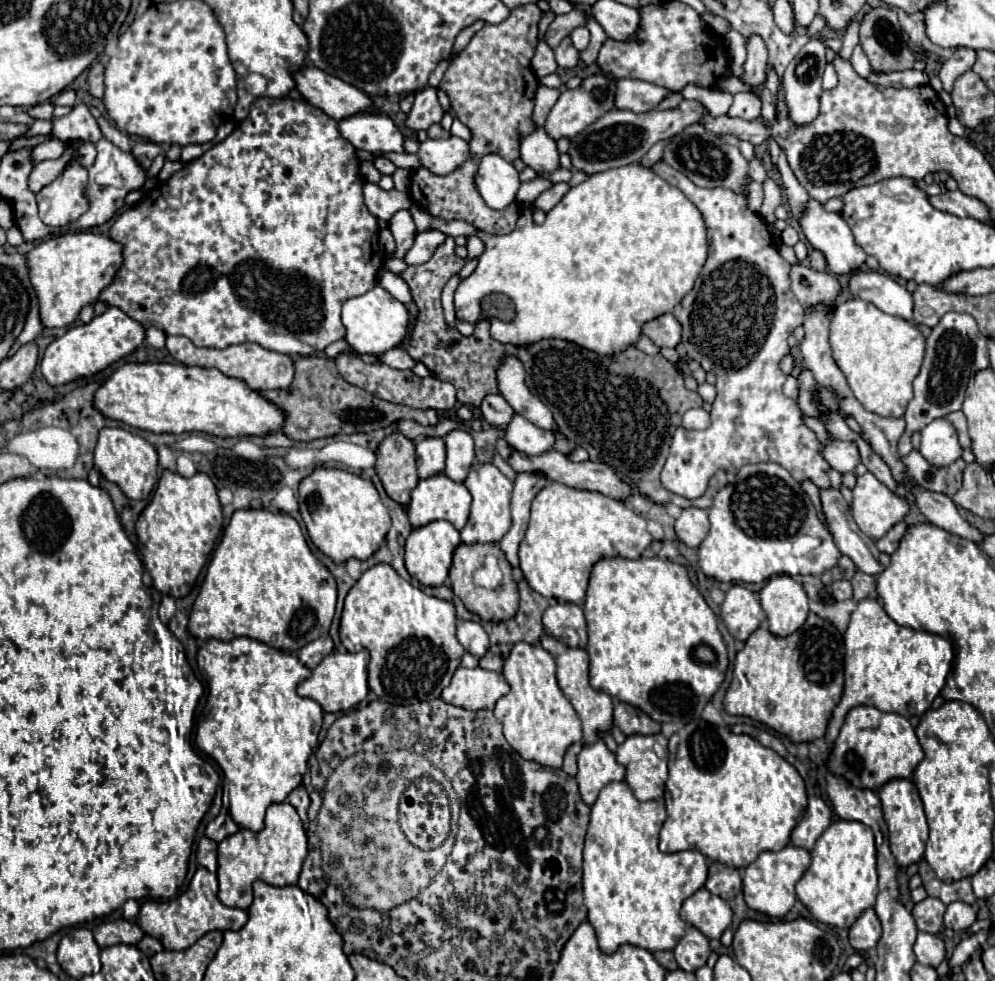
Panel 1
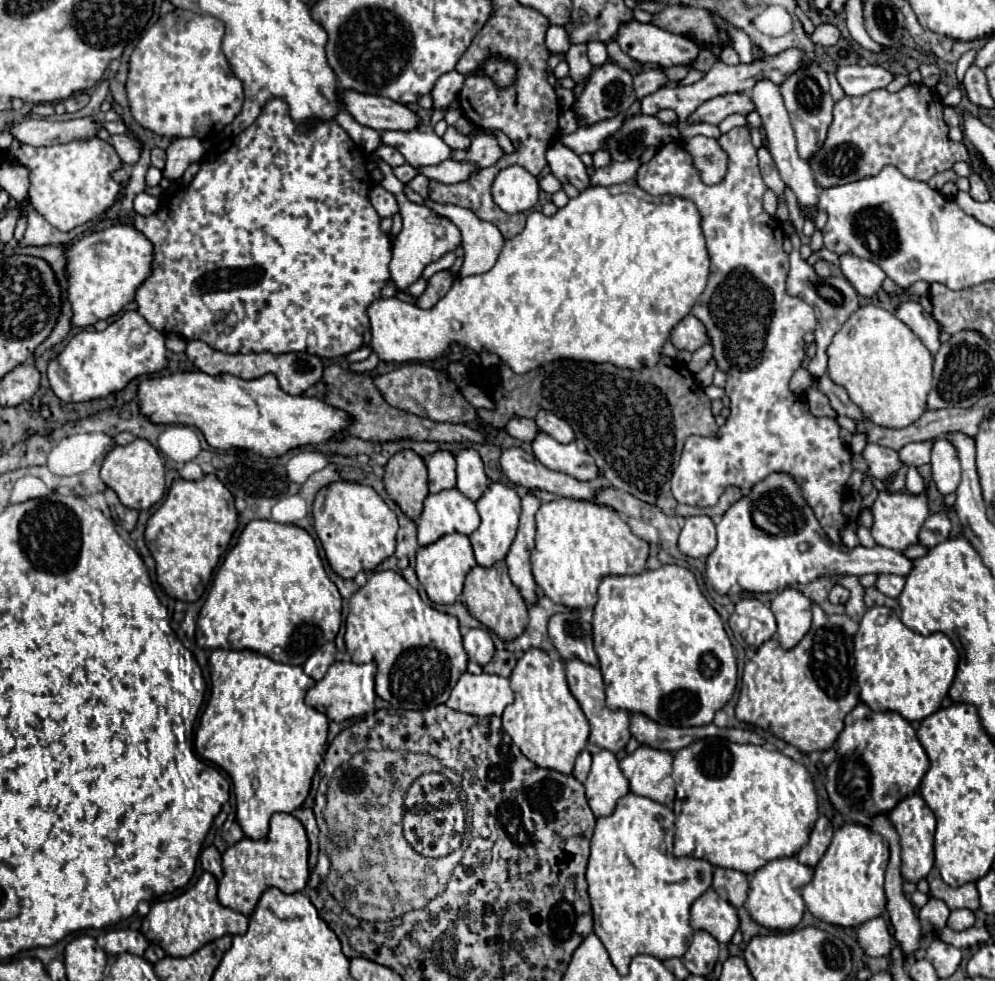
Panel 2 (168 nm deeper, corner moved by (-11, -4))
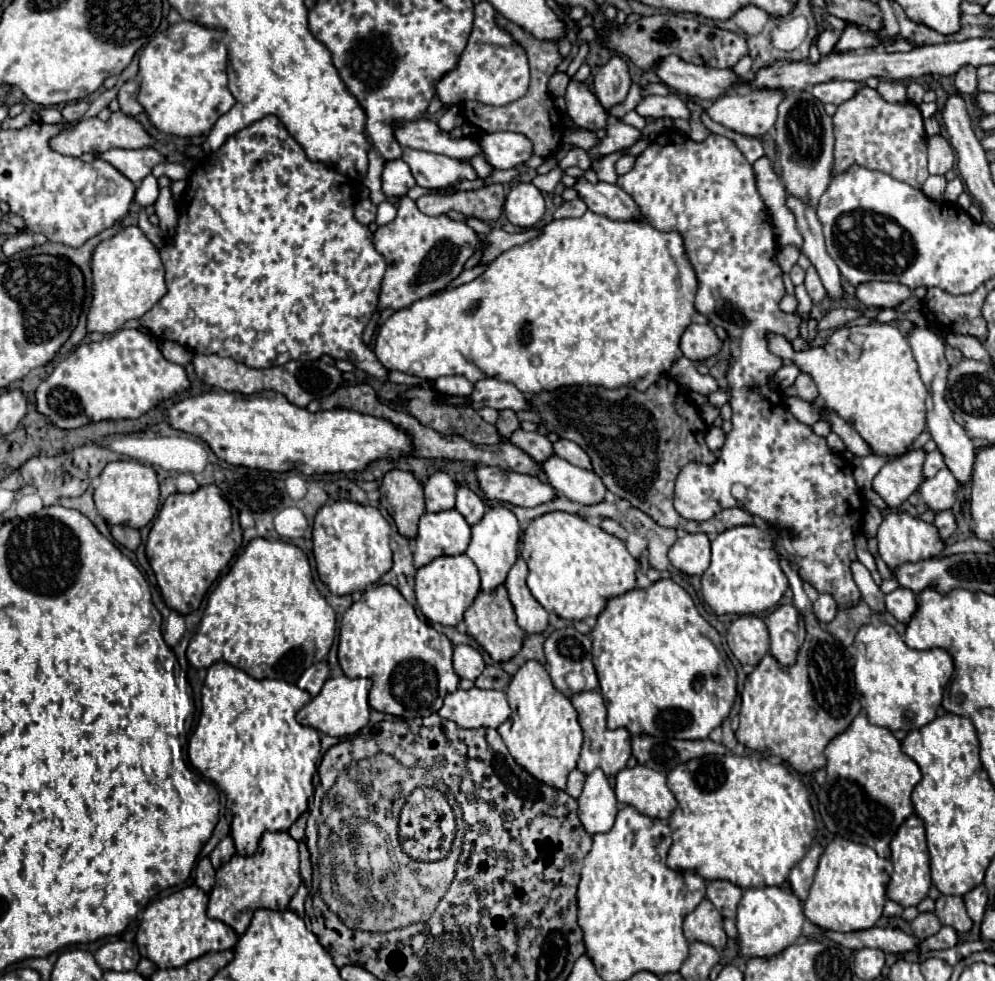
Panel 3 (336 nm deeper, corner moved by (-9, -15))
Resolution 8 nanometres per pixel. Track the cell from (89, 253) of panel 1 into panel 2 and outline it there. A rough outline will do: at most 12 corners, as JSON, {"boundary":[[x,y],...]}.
{"boundary":[[133,225],[67,249],[71,323],[91,327],[135,299],[153,243]]}

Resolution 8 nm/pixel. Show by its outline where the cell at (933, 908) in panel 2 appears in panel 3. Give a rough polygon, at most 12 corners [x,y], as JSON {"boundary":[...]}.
{"boundary":[[923,912],[911,922],[919,938],[929,938],[941,930],[935,912]]}

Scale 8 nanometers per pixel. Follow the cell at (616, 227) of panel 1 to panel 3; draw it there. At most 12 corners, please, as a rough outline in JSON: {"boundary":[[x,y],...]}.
{"boundary":[[587,210],[389,316],[387,370],[647,390],[699,288]]}

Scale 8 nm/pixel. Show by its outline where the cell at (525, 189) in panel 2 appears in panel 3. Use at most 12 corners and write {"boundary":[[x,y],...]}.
{"boundary":[[533,184],[511,186],[503,208],[511,224],[531,228],[545,214]]}

